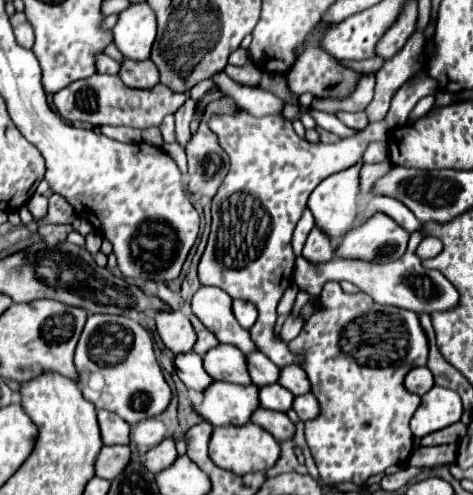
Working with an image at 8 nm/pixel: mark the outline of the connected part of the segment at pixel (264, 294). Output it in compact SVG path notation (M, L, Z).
M246 111L238 115L214 115L210 129L218 135L220 147L230 157L230 171L212 199L212 231L198 265L200 283L220 287L232 299L254 303L258 321L250 329L250 337L258 351L278 367L298 363L296 355L292 355L288 345L274 333L278 301L292 285L296 255L290 241L294 227L314 187L328 175L356 165L370 141L386 141L388 125L386 121L368 123L362 133L332 145L312 145L300 139L292 129L292 121L282 115L268 115L262 119Z

